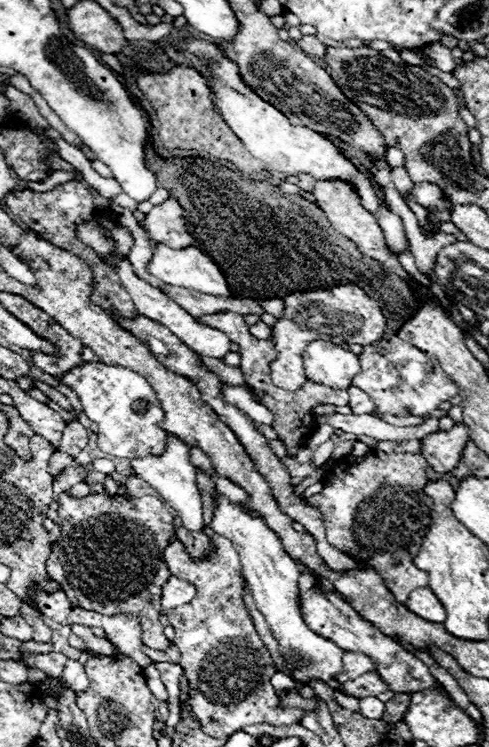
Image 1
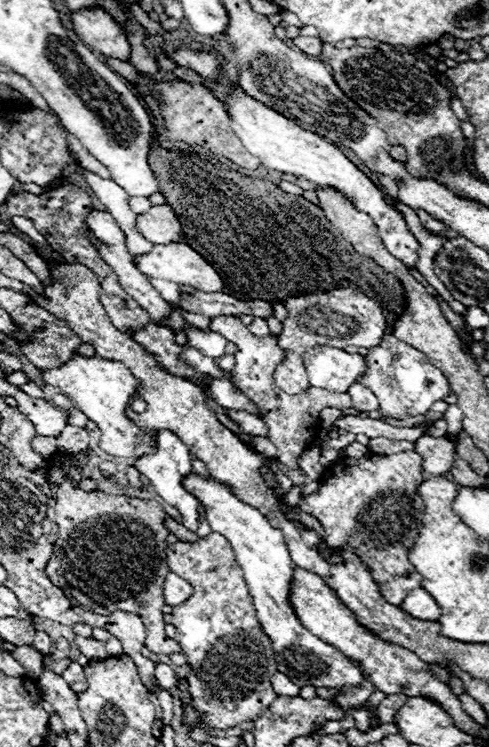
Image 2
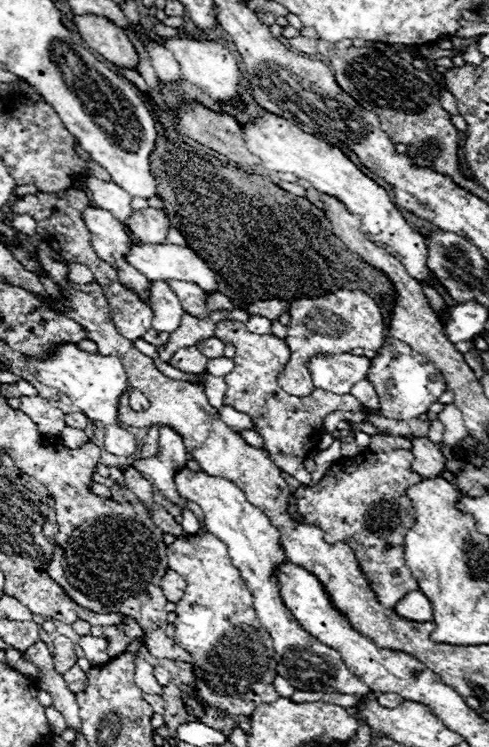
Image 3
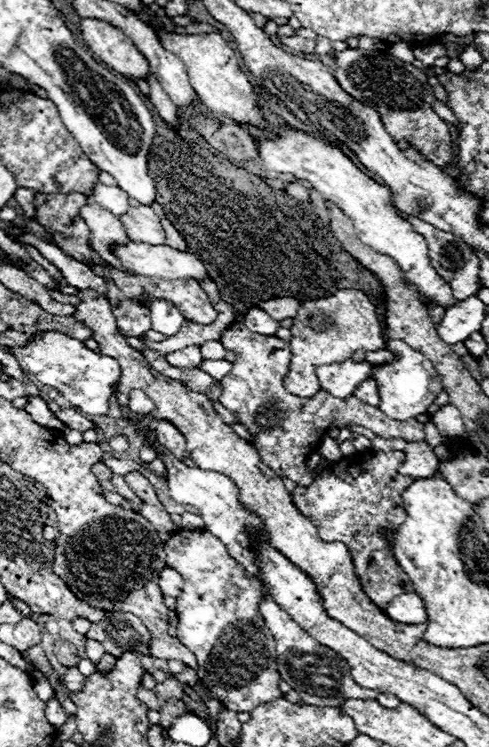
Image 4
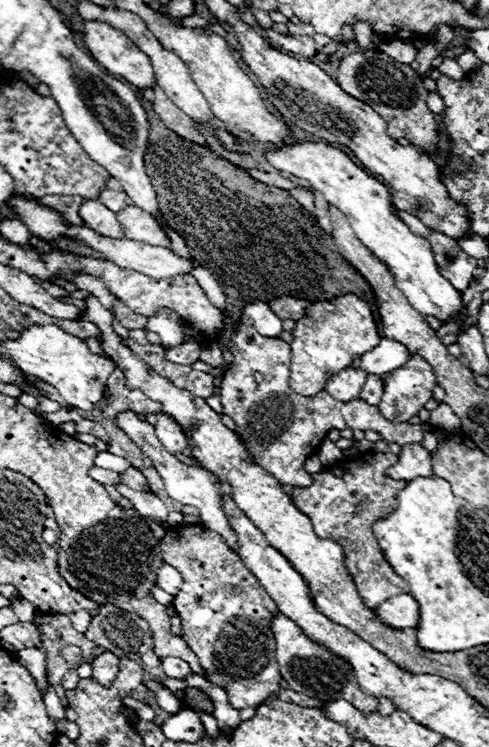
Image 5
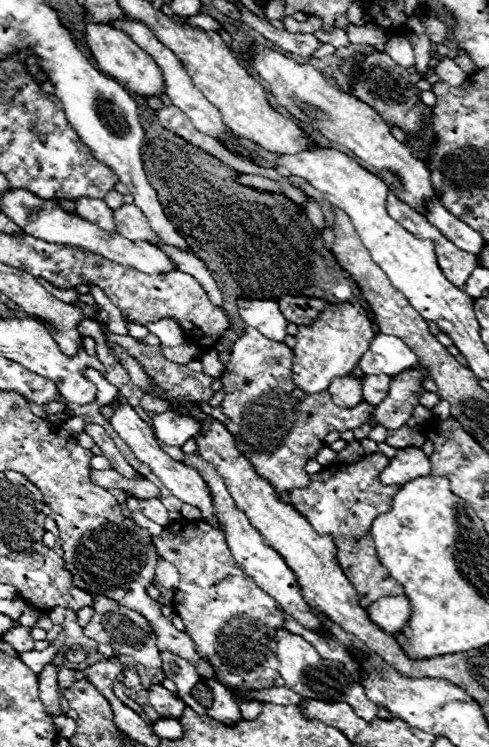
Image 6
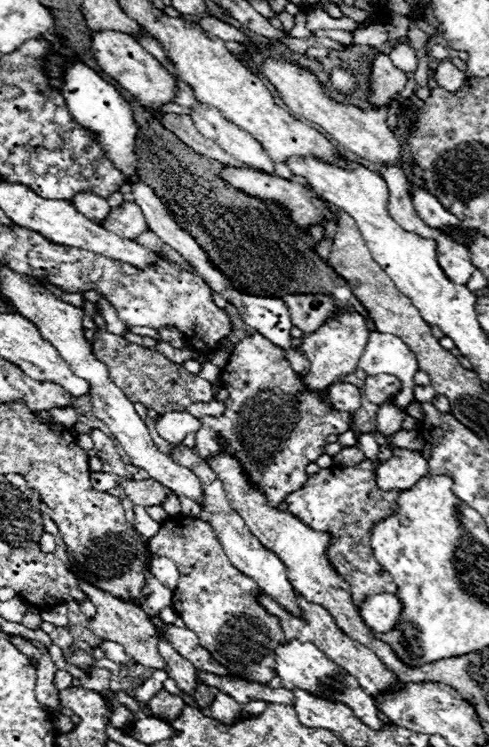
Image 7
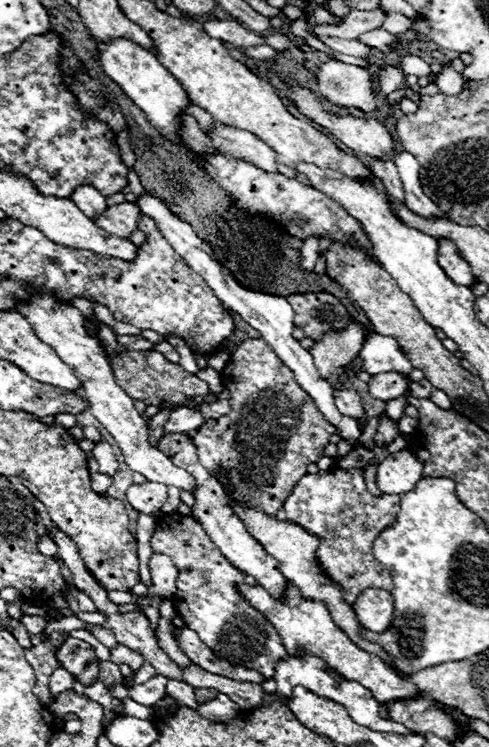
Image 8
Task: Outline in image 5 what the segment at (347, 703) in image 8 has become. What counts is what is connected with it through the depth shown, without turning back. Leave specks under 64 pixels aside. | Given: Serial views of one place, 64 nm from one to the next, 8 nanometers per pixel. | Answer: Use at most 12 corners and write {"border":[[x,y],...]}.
{"border":[[284,614],[272,622],[288,688],[372,714],[378,700],[346,660],[314,644]]}

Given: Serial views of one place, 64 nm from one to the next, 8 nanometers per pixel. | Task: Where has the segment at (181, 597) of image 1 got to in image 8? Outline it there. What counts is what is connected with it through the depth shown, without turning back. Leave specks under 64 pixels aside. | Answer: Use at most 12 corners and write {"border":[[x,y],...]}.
{"border":[[154,552],[146,598],[172,598],[178,568]]}

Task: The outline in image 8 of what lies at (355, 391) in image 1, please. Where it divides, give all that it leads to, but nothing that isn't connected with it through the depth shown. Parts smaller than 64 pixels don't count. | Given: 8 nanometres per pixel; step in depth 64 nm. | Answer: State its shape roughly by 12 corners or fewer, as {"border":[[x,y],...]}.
{"border":[[398,372],[372,376],[368,392],[394,400],[408,390],[410,380]]}

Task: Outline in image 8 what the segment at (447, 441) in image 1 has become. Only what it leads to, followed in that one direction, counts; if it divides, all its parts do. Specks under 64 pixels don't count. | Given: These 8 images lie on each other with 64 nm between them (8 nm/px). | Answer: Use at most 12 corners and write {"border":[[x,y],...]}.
{"border":[[410,450],[388,454],[376,468],[384,494],[406,494],[422,478]]}

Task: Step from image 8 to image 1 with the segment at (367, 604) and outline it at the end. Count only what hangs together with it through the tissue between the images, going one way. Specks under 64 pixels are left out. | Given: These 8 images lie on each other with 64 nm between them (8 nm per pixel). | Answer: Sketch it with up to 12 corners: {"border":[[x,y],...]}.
{"border":[[428,588],[404,602],[412,614],[442,624],[444,606]]}

